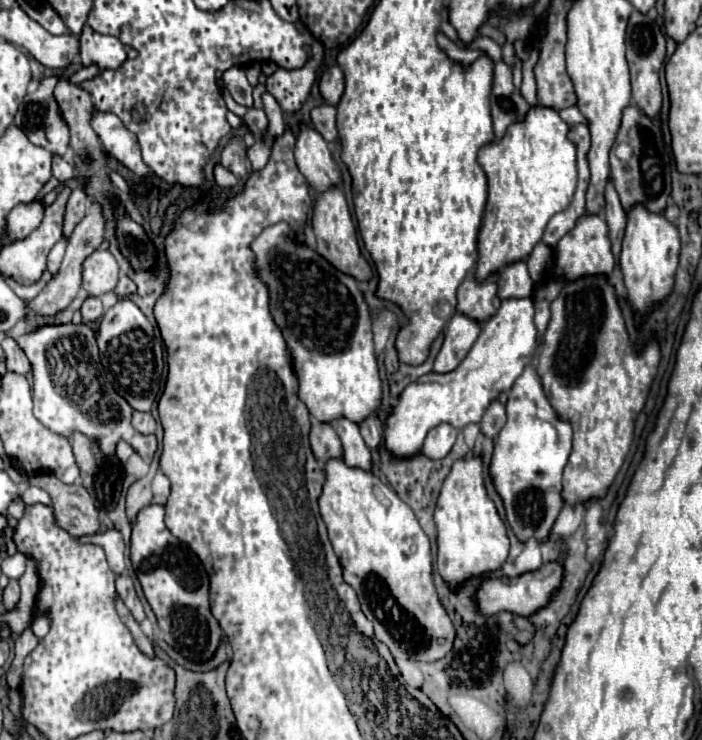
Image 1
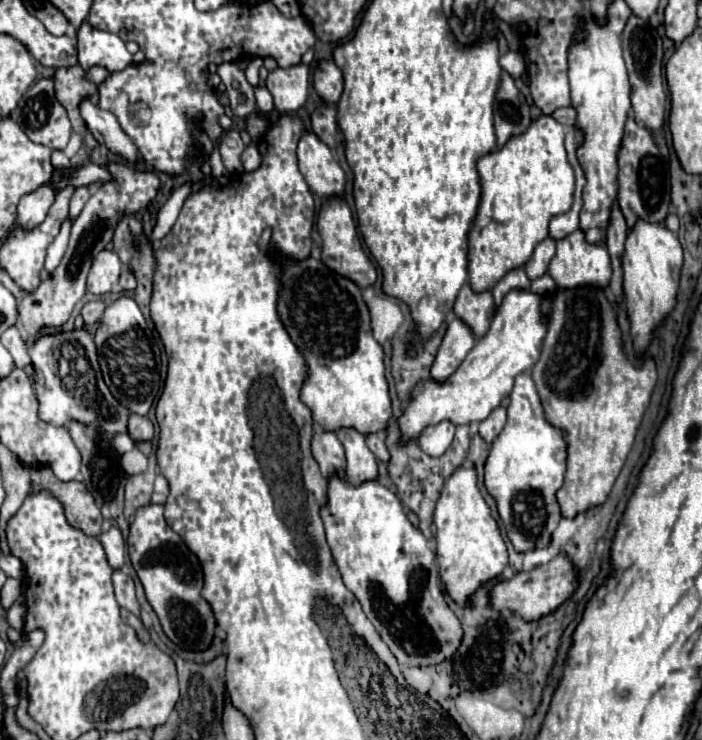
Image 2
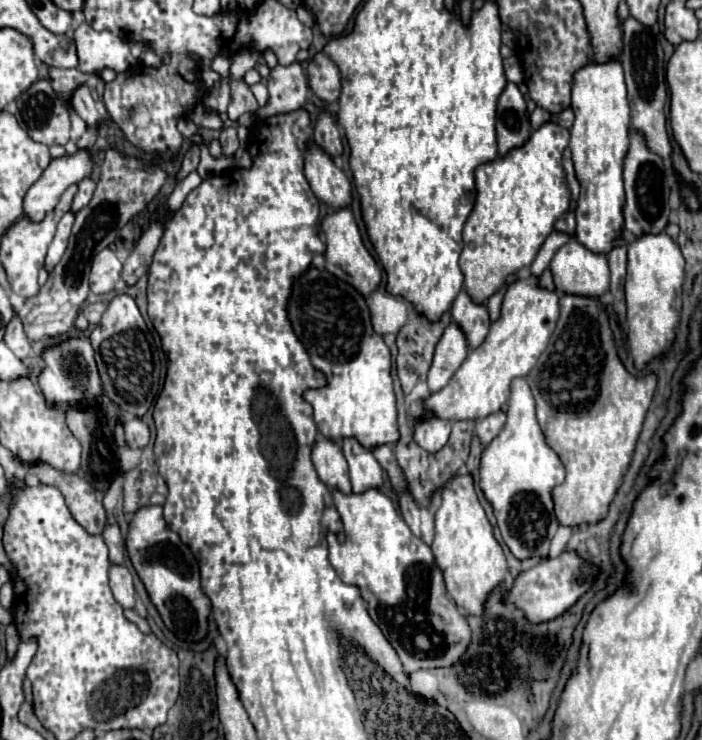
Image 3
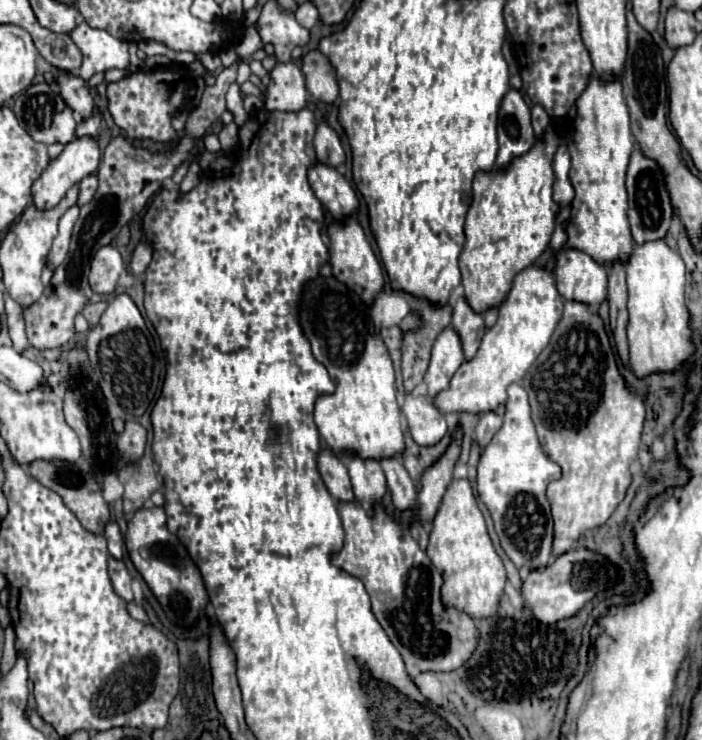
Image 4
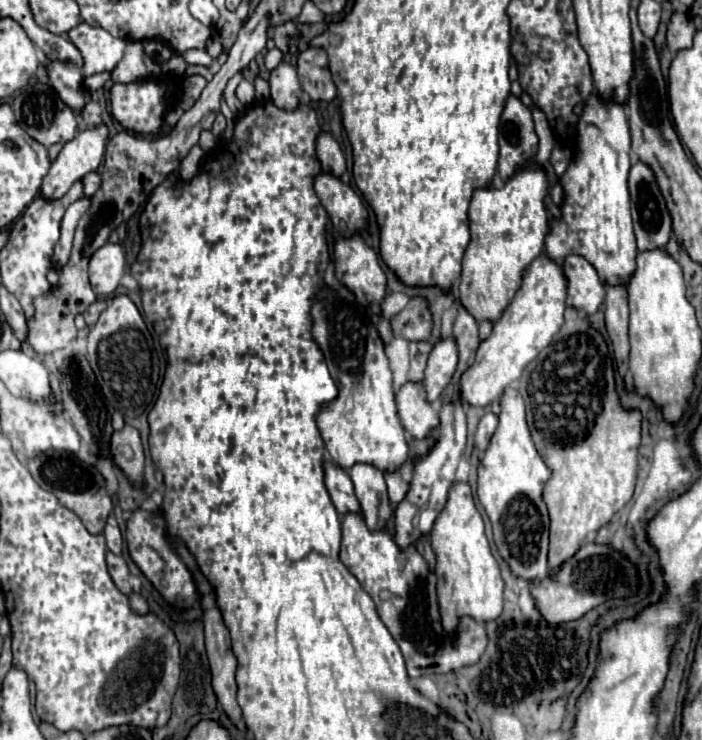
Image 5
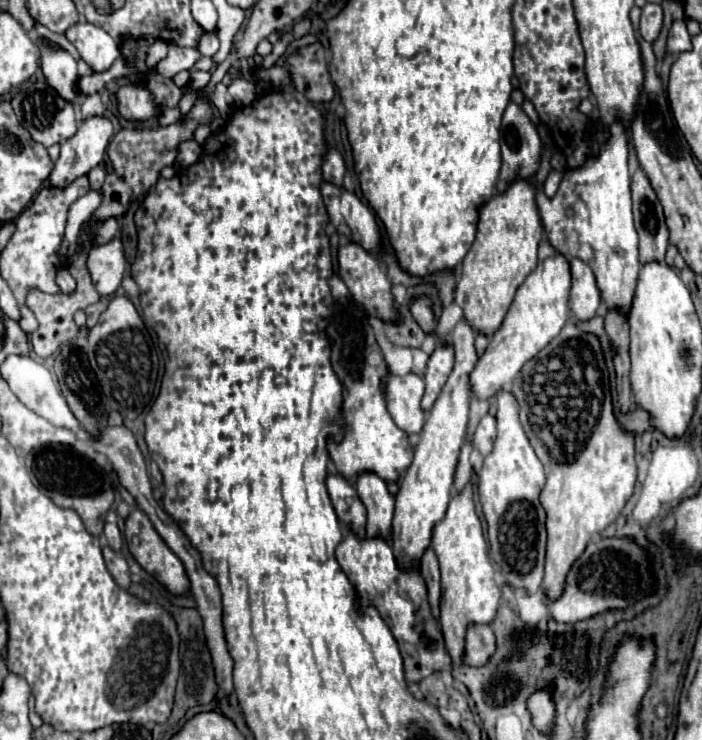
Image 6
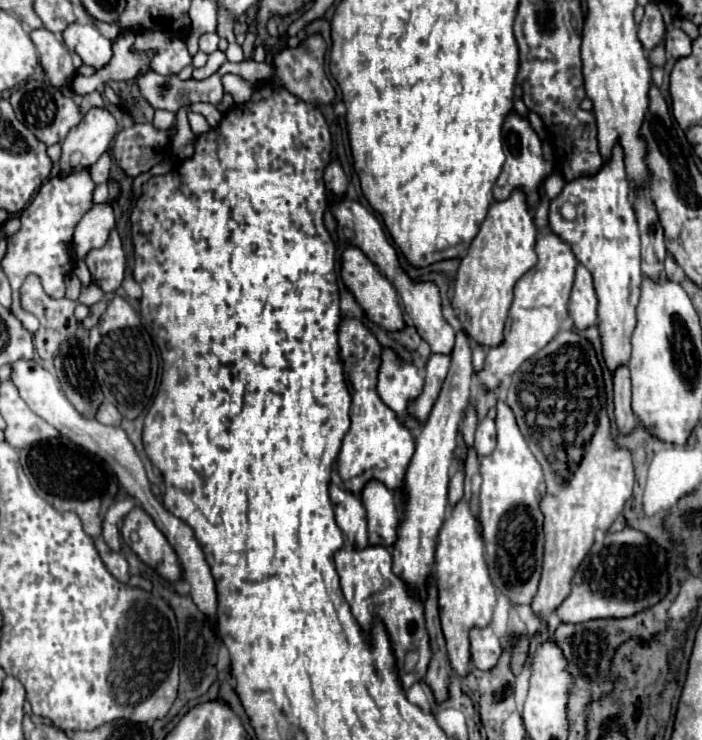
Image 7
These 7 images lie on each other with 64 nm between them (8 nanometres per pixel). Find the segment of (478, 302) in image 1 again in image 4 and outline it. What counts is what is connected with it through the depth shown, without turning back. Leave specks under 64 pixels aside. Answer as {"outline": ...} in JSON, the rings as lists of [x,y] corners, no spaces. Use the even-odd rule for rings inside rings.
{"outline":[[[460,298],[454,306],[454,330],[456,334],[460,336],[460,342],[462,342],[462,350],[464,350],[464,360],[470,360],[478,346],[480,346],[480,340],[484,336],[484,320],[480,314],[476,314],[464,298]]]}

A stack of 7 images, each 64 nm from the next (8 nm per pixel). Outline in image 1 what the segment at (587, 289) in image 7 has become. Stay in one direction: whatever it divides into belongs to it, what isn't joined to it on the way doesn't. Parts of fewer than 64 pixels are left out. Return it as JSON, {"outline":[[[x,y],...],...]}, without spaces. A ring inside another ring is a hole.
{"outline":[[[582,216],[574,230],[568,232],[558,244],[556,244],[556,260],[552,264],[552,270],[560,274],[566,282],[574,282],[576,278],[582,278],[584,274],[604,274],[610,276],[614,270],[614,256],[610,250],[610,238],[608,238],[608,226],[602,216]]]}

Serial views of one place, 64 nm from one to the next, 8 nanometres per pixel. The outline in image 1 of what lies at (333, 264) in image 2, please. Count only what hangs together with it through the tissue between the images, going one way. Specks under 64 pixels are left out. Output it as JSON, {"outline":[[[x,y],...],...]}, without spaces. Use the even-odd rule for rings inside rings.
{"outline":[[[330,188],[326,192],[322,192],[314,204],[314,214],[312,214],[312,228],[318,240],[318,254],[322,258],[326,258],[332,266],[336,266],[336,270],[364,282],[372,278],[372,268],[366,262],[366,258],[360,252],[358,246],[358,238],[356,238],[356,228],[346,204],[344,194],[338,188]]]}

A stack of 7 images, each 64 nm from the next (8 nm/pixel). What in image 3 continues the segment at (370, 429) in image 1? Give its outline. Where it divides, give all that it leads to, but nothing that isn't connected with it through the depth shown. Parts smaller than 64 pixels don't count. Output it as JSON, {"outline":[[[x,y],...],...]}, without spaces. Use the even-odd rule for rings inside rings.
{"outline":[[[376,446],[372,450],[378,464],[386,470],[392,488],[398,492],[402,516],[398,514],[396,504],[380,490],[362,494],[342,494],[334,490],[334,504],[340,512],[346,538],[340,544],[334,534],[328,534],[328,560],[342,580],[350,580],[350,584],[356,584],[362,590],[370,618],[398,652],[408,674],[422,668],[454,666],[460,662],[472,638],[468,616],[458,610],[446,594],[442,572],[436,568],[430,548],[420,540],[420,506],[408,492],[408,482],[396,462],[394,448]]]}

